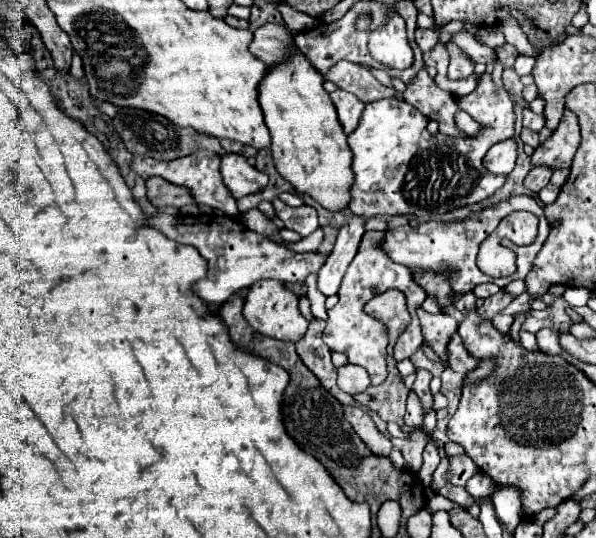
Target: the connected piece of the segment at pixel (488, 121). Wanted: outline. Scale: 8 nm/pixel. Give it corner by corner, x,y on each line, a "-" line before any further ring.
482,74
476,90
457,102
460,109
484,124
486,130
470,138
444,134
432,136
426,130
424,114
402,98
376,100
364,106
358,128
348,136
348,146
354,154
354,184
350,188
348,208
358,214
360,220
350,220
340,228
336,246
318,272
318,288
322,294
330,296
338,292
344,272
358,252
366,218
376,214
416,214
438,218
454,208
484,200
504,184
504,176
486,172
482,158
492,144
512,138
514,134
514,104
506,88
496,90
490,74

